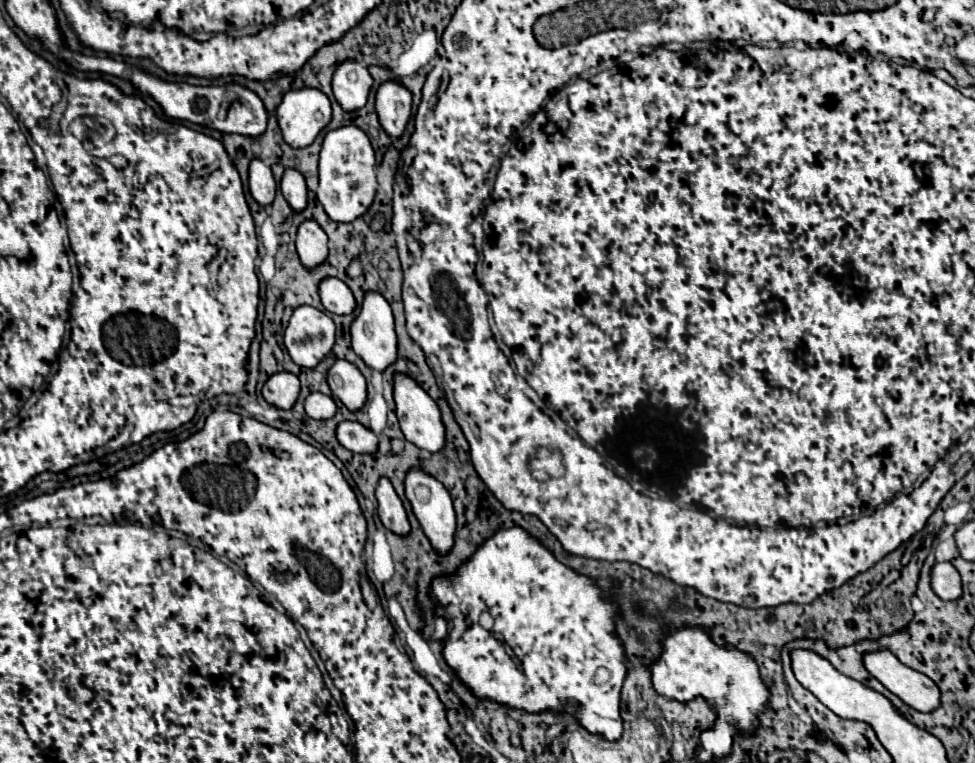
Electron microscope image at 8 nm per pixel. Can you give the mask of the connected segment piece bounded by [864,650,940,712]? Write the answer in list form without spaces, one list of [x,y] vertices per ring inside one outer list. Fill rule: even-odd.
[[[872,652],[864,656],[866,670],[892,694],[918,712],[932,712],[940,706],[940,688],[924,674],[904,666],[892,652]]]

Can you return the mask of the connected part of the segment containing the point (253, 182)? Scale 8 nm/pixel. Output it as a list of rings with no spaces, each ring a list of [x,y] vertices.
[[[252,160],[250,164],[250,194],[252,198],[264,208],[270,206],[276,194],[276,182],[272,176],[272,170],[262,162],[262,160]]]

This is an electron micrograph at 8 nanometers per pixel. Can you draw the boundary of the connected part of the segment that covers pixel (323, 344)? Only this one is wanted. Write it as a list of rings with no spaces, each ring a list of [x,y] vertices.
[[[312,306],[294,310],[284,332],[284,346],[290,358],[302,368],[316,368],[334,346],[336,324],[332,318]]]

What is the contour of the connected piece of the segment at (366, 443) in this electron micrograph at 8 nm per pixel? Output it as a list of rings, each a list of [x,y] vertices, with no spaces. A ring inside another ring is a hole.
[[[340,422],[336,430],[338,442],[356,454],[374,454],[378,450],[378,436],[360,422]]]

